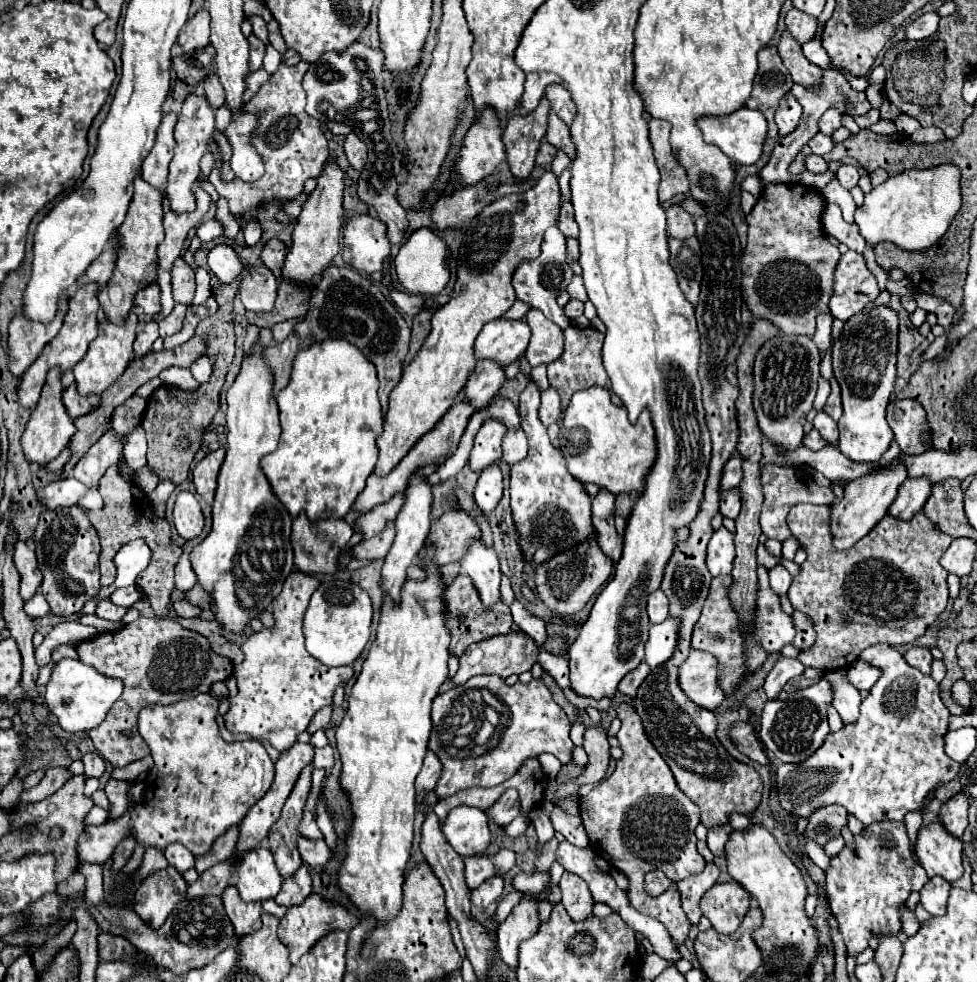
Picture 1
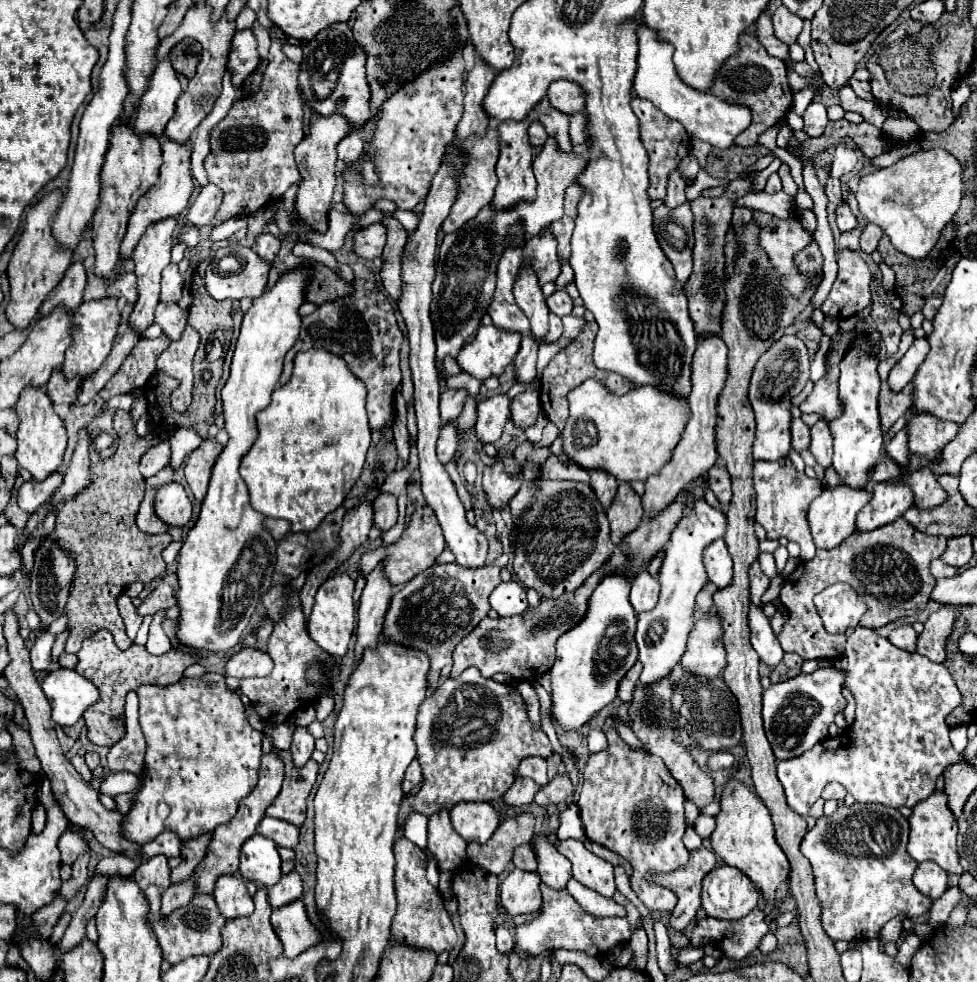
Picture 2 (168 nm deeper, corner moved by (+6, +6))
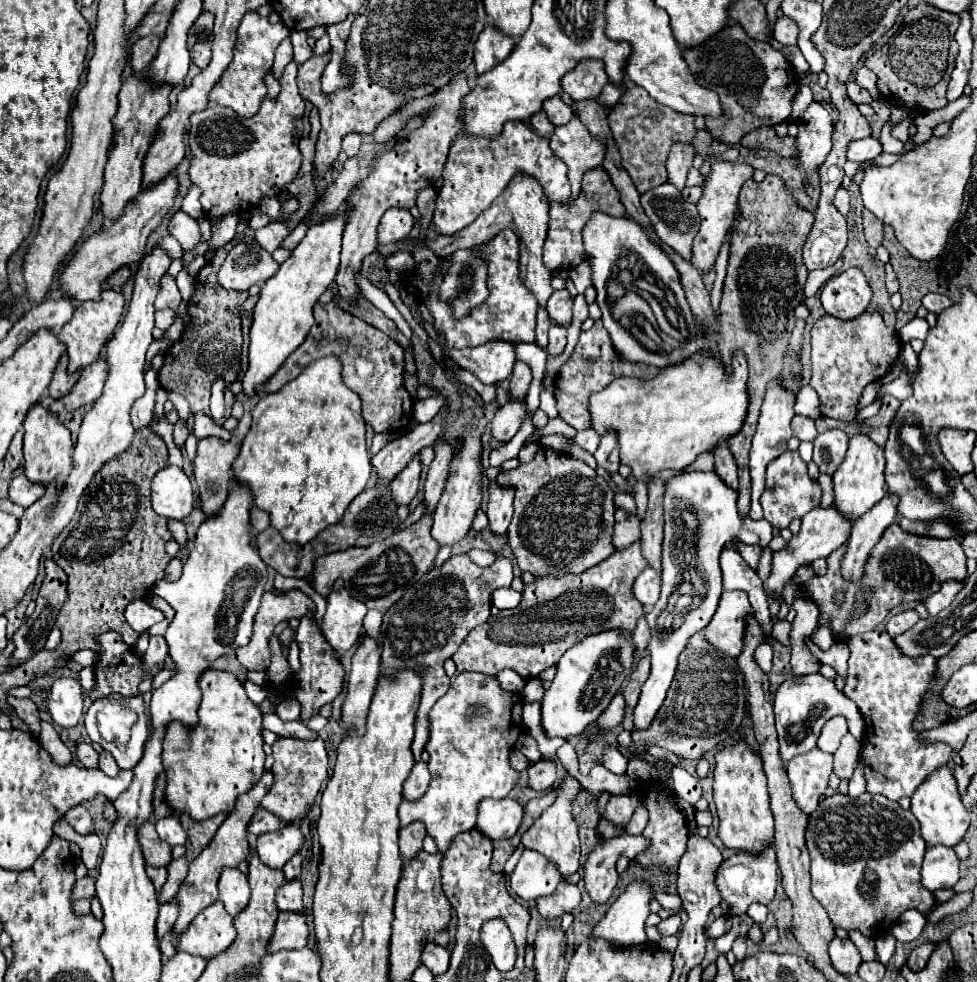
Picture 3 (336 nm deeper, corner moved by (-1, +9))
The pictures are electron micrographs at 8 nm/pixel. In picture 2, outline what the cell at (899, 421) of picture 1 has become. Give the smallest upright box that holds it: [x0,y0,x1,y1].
[908,414,958,460]

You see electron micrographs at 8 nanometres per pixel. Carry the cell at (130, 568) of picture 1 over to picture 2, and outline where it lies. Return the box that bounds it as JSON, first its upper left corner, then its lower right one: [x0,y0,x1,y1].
[30,616,66,672]

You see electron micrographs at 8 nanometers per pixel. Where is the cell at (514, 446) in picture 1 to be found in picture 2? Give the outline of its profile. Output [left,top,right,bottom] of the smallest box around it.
[482,456,522,510]

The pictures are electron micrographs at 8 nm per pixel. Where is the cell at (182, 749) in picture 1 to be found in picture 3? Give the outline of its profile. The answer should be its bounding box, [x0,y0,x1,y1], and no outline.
[163,669,263,821]

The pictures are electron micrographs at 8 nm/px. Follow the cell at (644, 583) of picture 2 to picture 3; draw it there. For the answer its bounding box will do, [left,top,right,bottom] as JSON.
[633,567,661,609]

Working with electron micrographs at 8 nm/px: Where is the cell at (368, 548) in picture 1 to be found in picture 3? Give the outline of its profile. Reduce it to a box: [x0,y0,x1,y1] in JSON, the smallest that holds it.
[391,457,421,507]

